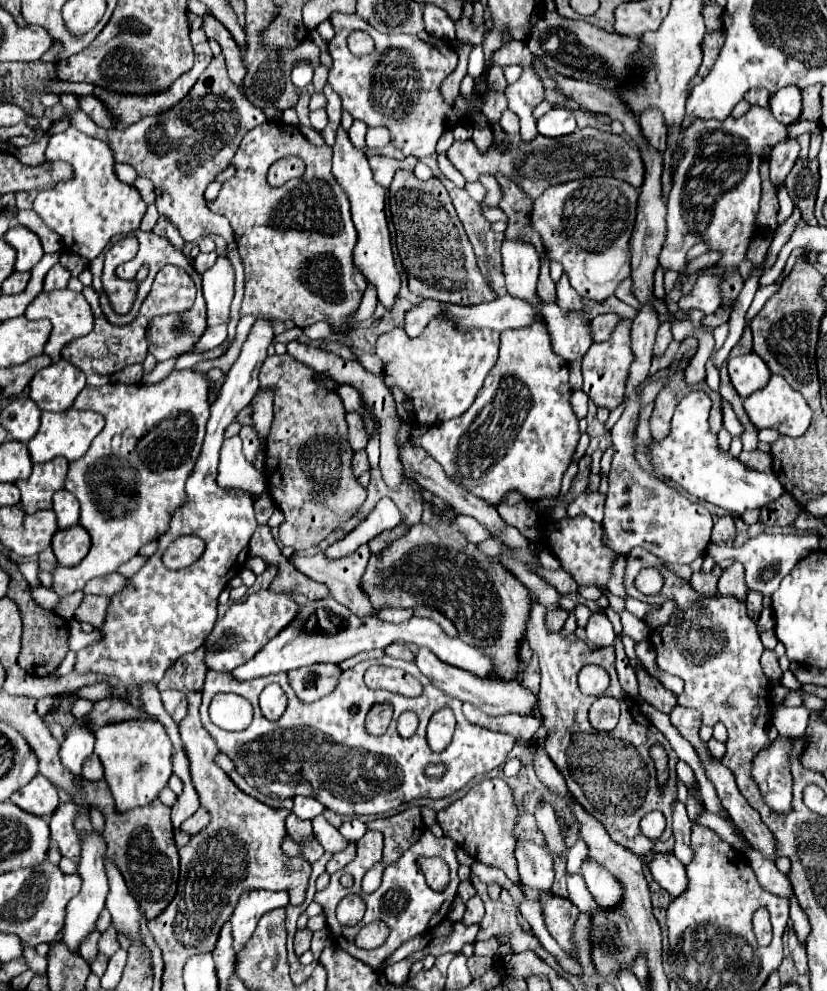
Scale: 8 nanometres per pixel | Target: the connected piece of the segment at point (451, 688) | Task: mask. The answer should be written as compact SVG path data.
M419 647L417 653L415 653L415 665L419 667L419 671L437 687L441 689L443 693L459 699L459 701L467 701L467 703L473 703L475 707L479 707L483 713L487 715L505 715L505 713L529 713L533 711L533 707L537 705L537 697L525 689L521 683L517 681L501 681L501 679L481 679L473 673L467 673L463 669L457 669L453 665L447 665L443 663L439 657L435 657L433 651L425 649L425 647Z

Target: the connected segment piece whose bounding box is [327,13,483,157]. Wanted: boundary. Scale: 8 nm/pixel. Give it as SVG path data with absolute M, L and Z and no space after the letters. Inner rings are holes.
M335 13L331 23L335 27L335 37L329 41L333 69L329 71L327 83L341 97L343 109L349 111L353 119L367 123L367 127L387 127L393 147L405 157L427 157L435 153L435 145L443 131L461 123L471 123L471 113L483 107L479 91L473 91L469 97L459 93L453 103L441 97L443 79L457 67L457 53L451 43L431 35L427 39L421 35L381 35L355 15ZM353 31L369 33L377 53L363 57L353 55L347 47L347 37Z

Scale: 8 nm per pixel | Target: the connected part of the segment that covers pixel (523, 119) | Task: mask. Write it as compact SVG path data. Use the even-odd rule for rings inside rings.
M523 67L521 77L515 83L507 85L507 89L503 93L509 101L509 109L519 117L521 139L523 141L533 141L539 135L537 121L533 117L533 109L545 97L545 87L543 87L539 75L533 69Z

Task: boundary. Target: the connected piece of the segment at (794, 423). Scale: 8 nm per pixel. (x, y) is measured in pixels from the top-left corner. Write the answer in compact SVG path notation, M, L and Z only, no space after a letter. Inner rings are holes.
M773 375L771 381L763 389L743 399L743 407L745 407L745 413L749 415L749 421L755 425L757 431L775 429L787 437L801 437L811 423L811 409L807 401L803 399L801 393L791 389L791 385L781 375Z

